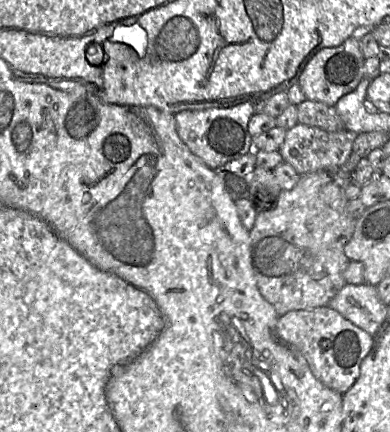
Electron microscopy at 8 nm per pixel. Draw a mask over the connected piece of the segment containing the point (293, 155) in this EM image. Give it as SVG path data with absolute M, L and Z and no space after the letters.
M297 123L286 132L283 144L278 150L284 162L289 163L299 175L323 169L338 168L351 154L357 133L349 130L328 132L316 126Z

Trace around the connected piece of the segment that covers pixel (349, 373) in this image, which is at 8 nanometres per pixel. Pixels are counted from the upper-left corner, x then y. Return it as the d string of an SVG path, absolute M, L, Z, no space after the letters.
M329 306L292 310L278 317L276 334L297 348L313 375L326 387L346 393L360 375L360 366L374 345L374 337Z

